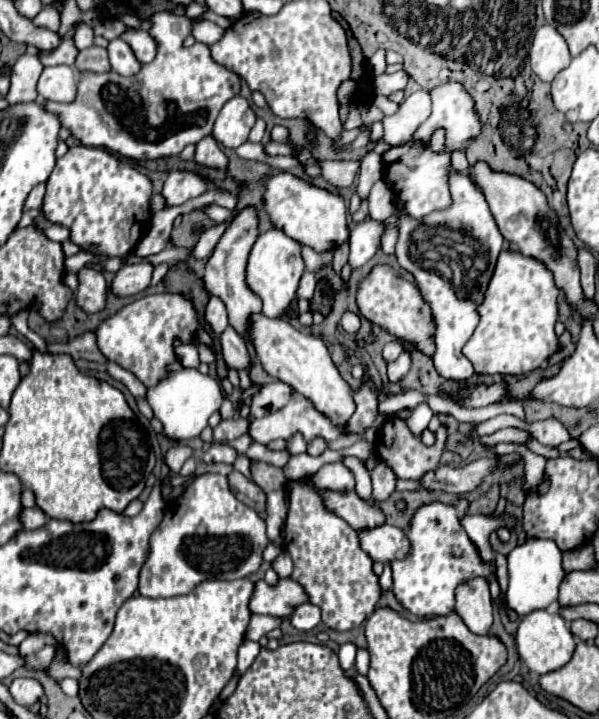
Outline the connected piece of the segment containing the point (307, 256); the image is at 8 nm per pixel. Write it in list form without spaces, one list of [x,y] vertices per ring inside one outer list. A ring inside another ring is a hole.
[[[301,246],[301,256],[303,256],[303,260],[305,260],[305,266],[307,266],[307,270],[317,270],[317,268],[323,268],[331,258],[333,258],[333,254],[331,252],[325,252],[325,254],[317,254],[315,250],[311,250],[309,246]]]

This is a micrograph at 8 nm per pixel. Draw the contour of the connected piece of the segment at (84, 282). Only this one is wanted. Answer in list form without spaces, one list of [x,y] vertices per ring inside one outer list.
[[[83,268],[79,272],[79,290],[77,290],[77,304],[89,312],[101,312],[107,302],[107,282],[99,270]]]

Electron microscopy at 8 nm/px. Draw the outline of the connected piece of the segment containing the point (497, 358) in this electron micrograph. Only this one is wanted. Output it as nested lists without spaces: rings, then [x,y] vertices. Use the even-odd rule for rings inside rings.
[[[503,250],[485,300],[479,306],[481,322],[463,348],[475,372],[489,376],[519,376],[539,368],[543,360],[559,348],[555,336],[559,294],[551,272],[539,260],[525,258],[519,250]]]

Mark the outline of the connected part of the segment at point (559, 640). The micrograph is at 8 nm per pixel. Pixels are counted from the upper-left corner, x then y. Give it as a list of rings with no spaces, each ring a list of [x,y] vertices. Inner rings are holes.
[[[535,610],[531,614],[527,614],[517,628],[515,634],[515,642],[517,642],[517,652],[521,662],[537,674],[547,674],[553,670],[559,670],[561,666],[565,666],[575,650],[575,638],[567,626],[567,622],[559,616],[559,614],[551,614],[547,610]]]

